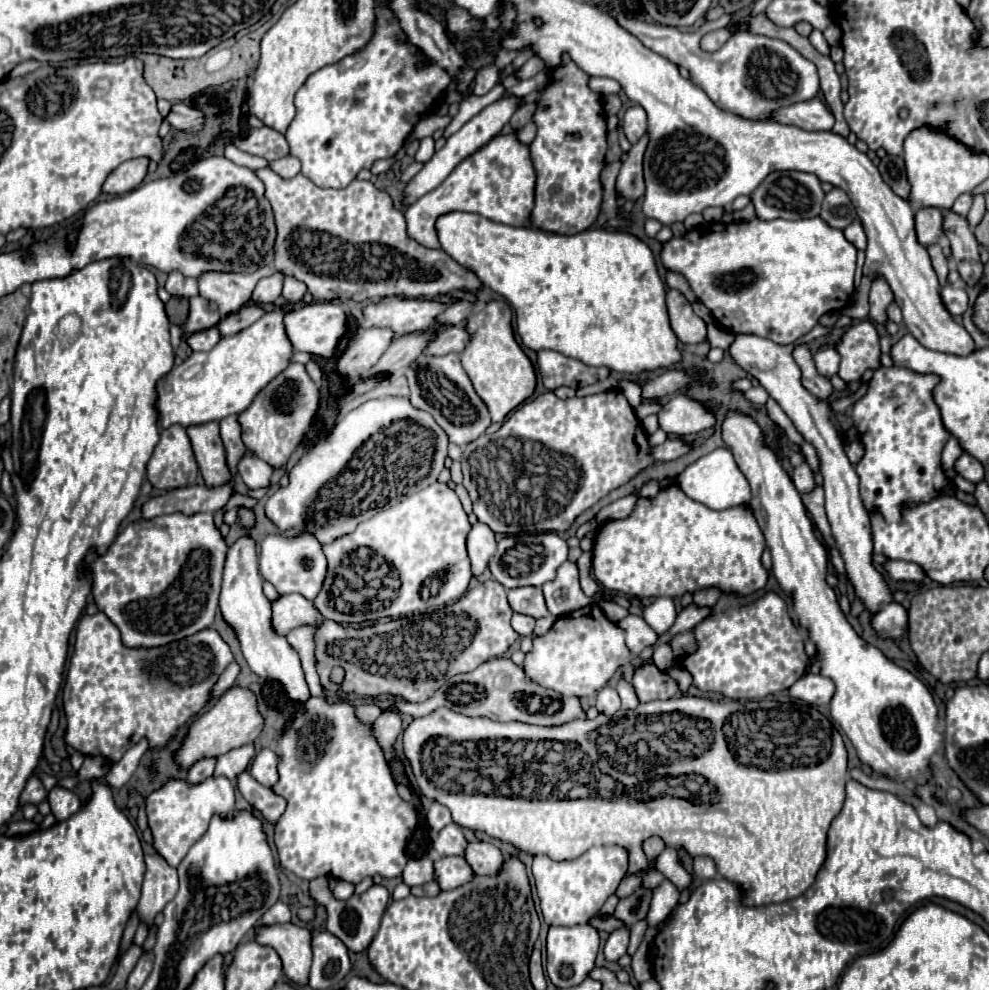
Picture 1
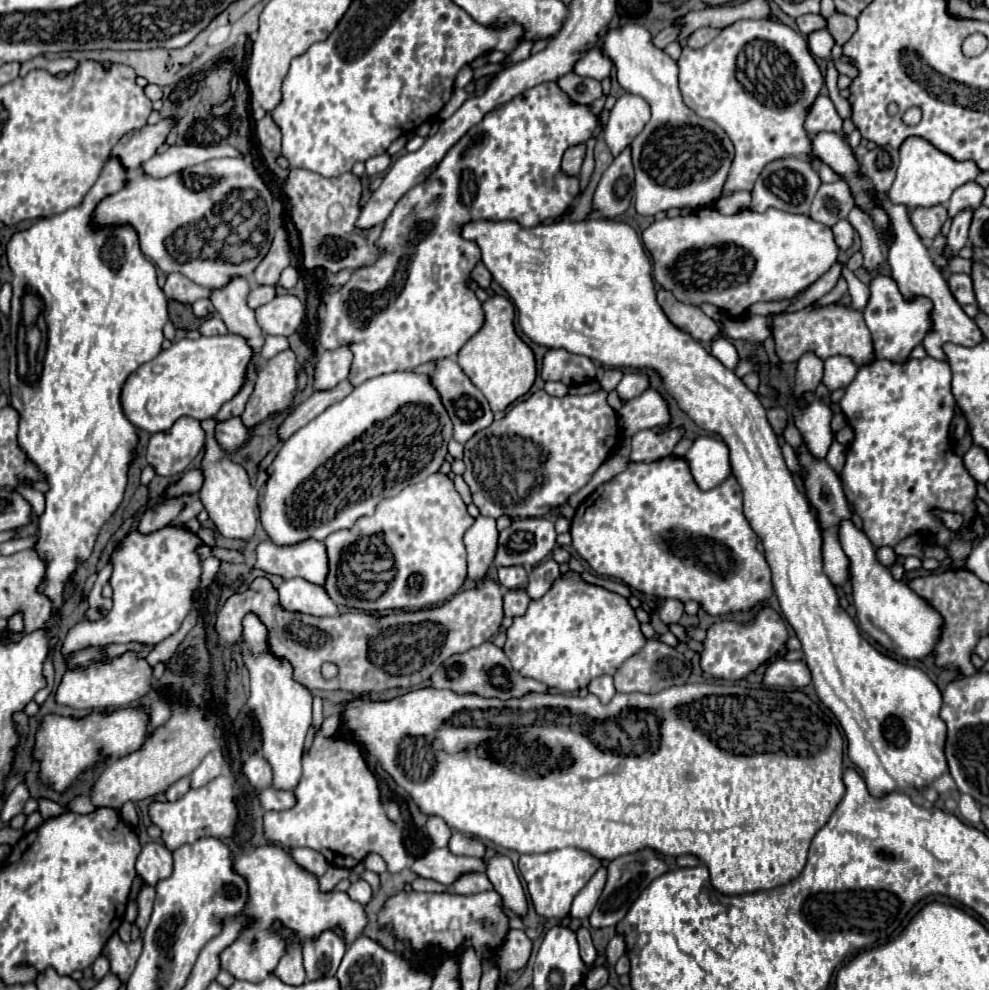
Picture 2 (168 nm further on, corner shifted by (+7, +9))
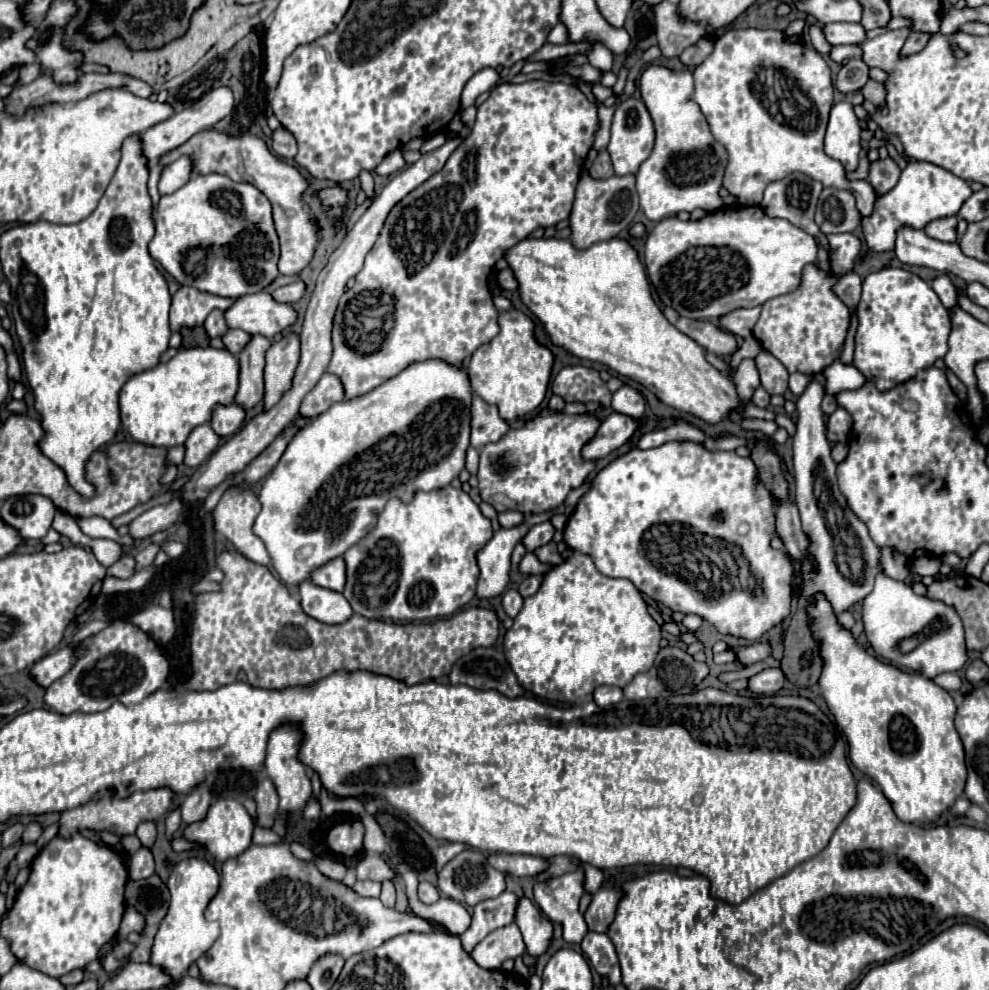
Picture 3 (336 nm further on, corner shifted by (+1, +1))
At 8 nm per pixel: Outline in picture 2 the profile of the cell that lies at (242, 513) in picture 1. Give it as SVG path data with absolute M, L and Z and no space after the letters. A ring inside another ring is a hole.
M212 418L202 420L200 426L204 428L204 434L206 434L206 444L204 444L206 452L204 452L204 458L200 462L204 484L198 492L198 496L204 504L204 508L210 512L210 518L214 520L214 524L222 536L248 540L248 538L252 538L256 524L258 524L258 518L256 518L258 492L250 486L246 470L240 464L232 462L230 456L226 456L226 452L220 448L220 444L216 444L216 436L214 436L216 420L212 420Z

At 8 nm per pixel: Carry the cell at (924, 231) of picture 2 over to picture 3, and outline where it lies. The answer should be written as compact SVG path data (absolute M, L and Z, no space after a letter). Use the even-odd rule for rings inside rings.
M950 216L950 218L940 218L940 220L934 220L930 222L924 232L930 236L930 238L936 238L940 242L956 242L956 224L958 224L958 218L956 216Z

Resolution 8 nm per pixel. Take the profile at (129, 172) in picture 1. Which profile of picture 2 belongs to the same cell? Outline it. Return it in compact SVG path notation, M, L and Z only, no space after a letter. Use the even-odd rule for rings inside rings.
M160 120L154 126L144 126L142 130L134 130L126 134L110 152L110 158L116 158L126 170L134 170L142 166L156 154L156 148L164 144L166 134L174 120Z

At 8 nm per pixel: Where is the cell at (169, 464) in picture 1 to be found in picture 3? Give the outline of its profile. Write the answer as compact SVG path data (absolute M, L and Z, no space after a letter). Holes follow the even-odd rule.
M202 424L198 428L194 428L186 440L186 458L184 464L190 468L200 466L204 460L208 460L208 456L220 446L222 438L210 428L210 424Z

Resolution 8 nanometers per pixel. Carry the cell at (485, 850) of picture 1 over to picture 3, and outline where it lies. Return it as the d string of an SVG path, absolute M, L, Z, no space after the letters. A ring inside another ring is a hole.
M524 896L518 902L516 924L524 936L526 952L530 956L540 956L550 948L552 938L554 938L554 926L540 910L536 910L532 900Z

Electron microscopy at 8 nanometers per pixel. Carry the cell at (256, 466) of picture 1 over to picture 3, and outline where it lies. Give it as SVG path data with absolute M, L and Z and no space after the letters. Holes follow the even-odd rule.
M232 402L228 406L218 404L210 416L210 426L220 436L232 436L236 430L240 430L244 418L246 418L246 412L236 402Z

